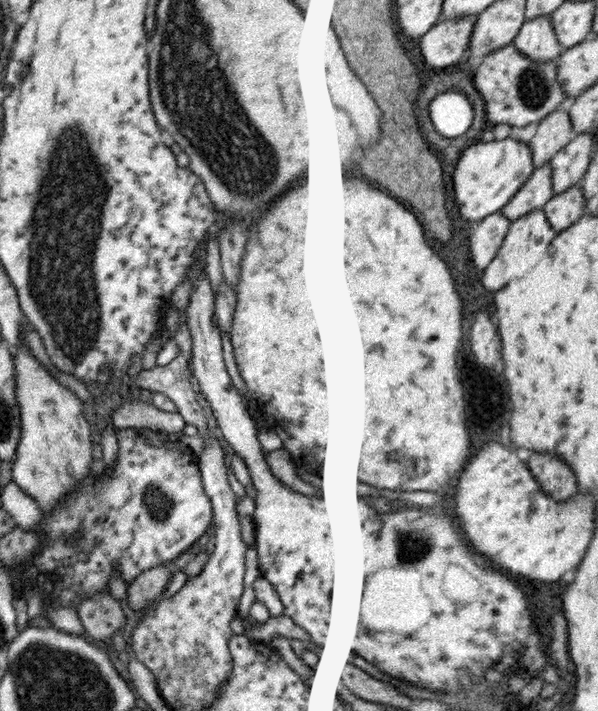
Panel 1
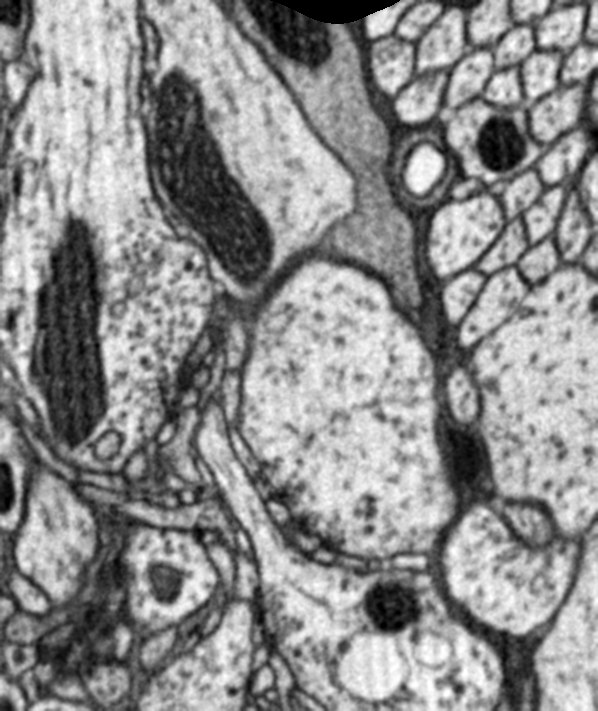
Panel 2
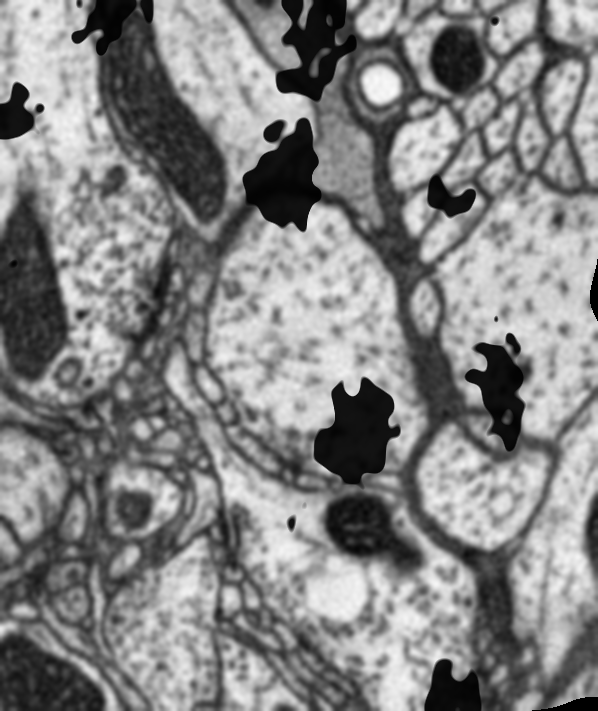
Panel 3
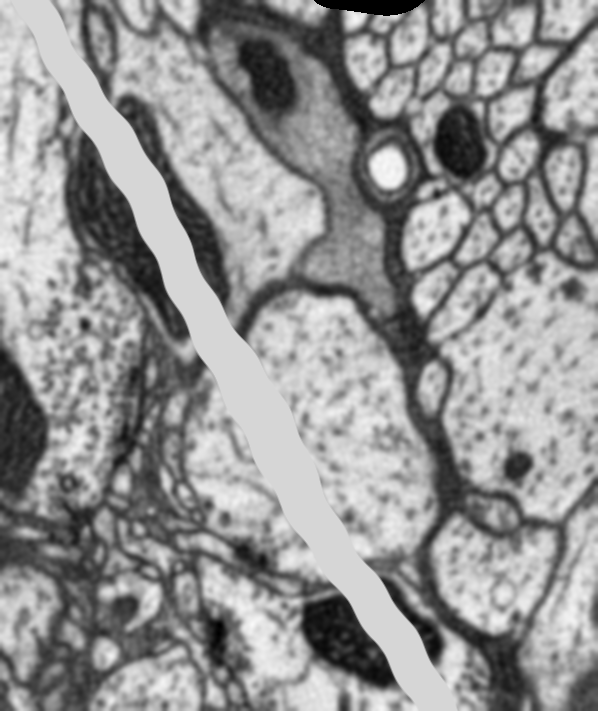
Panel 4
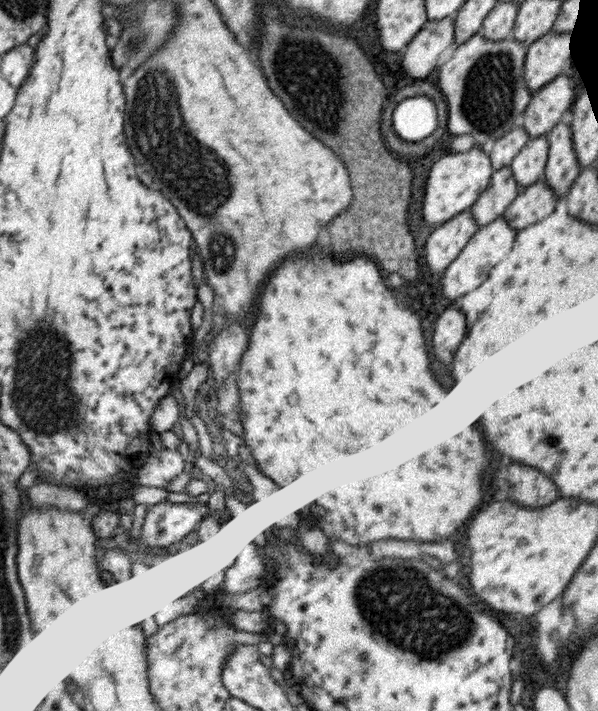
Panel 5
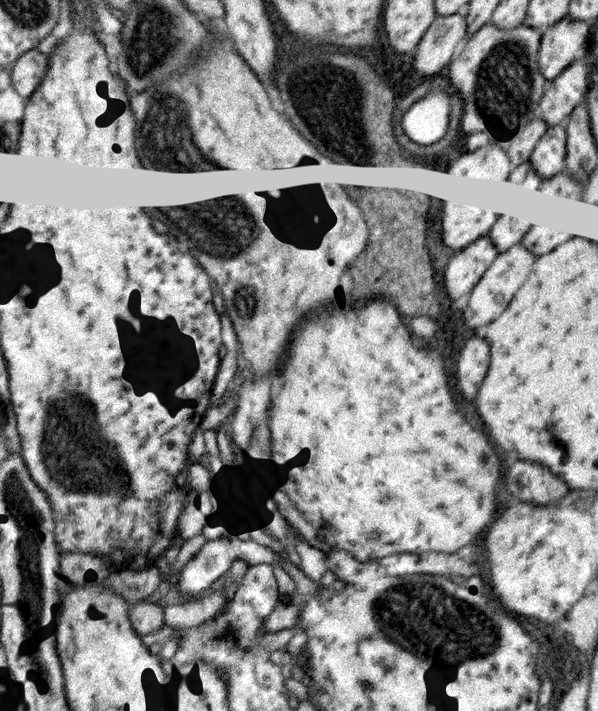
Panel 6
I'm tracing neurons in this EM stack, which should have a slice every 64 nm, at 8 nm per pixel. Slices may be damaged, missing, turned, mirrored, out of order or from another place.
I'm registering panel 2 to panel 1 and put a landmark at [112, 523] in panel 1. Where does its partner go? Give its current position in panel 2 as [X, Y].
[116, 598]

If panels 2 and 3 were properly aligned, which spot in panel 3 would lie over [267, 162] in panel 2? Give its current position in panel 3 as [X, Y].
[222, 86]

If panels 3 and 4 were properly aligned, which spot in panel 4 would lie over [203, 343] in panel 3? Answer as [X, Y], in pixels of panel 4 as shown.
[174, 451]

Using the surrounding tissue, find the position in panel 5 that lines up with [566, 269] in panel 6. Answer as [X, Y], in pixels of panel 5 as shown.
[548, 241]

